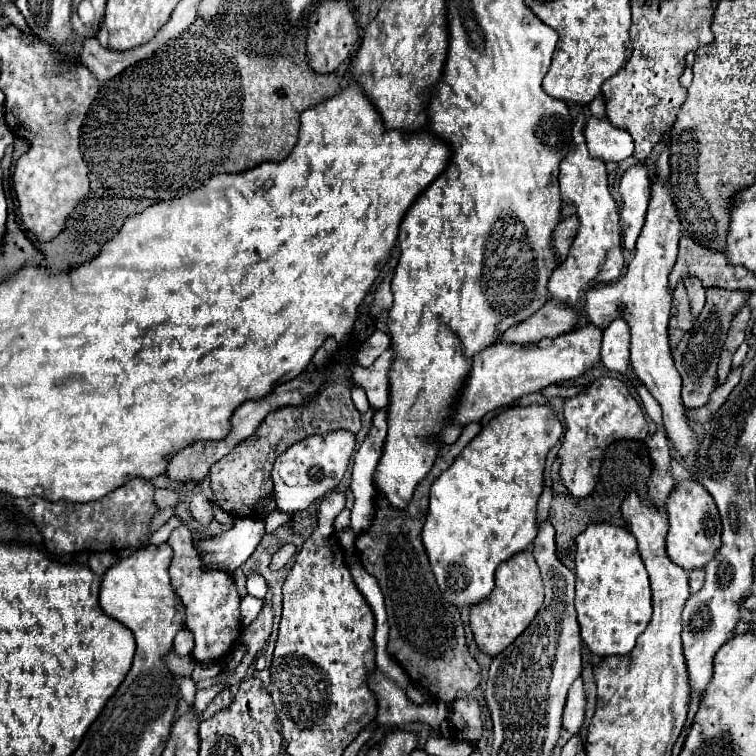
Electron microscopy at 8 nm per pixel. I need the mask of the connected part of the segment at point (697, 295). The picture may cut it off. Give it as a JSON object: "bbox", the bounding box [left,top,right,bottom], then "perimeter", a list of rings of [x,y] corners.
{"bbox":[683,277,705,317],"perimeter":[[[685,277],[683,283],[685,283],[685,289],[687,289],[689,301],[691,301],[691,315],[697,317],[701,313],[703,305],[705,305],[705,289],[703,289],[703,285],[697,277]]]}

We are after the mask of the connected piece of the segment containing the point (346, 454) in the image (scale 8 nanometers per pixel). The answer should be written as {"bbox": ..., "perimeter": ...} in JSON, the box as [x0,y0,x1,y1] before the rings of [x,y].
{"bbox":[271,431,355,513],"perimeter":[[[333,431],[327,435],[311,435],[281,453],[271,471],[273,497],[277,509],[283,513],[305,511],[311,503],[321,499],[325,493],[333,491],[341,483],[353,451],[355,435],[351,431]]]}

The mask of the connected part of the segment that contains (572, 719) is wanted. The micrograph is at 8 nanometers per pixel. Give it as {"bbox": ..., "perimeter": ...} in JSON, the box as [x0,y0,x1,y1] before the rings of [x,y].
{"bbox":[563,679,585,733],"perimeter":[[[577,679],[567,693],[567,703],[563,711],[563,727],[571,733],[579,733],[583,725],[583,715],[585,715],[585,691],[583,691],[583,681]]]}

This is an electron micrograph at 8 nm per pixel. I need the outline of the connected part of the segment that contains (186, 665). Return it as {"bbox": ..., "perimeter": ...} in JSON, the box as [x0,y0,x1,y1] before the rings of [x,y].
{"bbox":[164,652,196,676],"perimeter":[[[170,652],[164,657],[164,663],[175,676],[190,676],[196,666],[193,657],[192,659],[189,656],[181,658],[174,652]]]}

